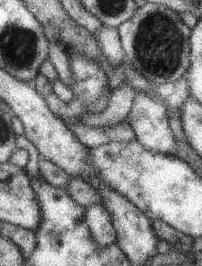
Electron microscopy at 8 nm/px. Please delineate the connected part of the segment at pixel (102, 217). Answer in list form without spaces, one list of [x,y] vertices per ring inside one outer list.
[[[100,203],[83,208],[83,221],[89,230],[90,238],[97,246],[111,246],[116,241],[112,218]]]

